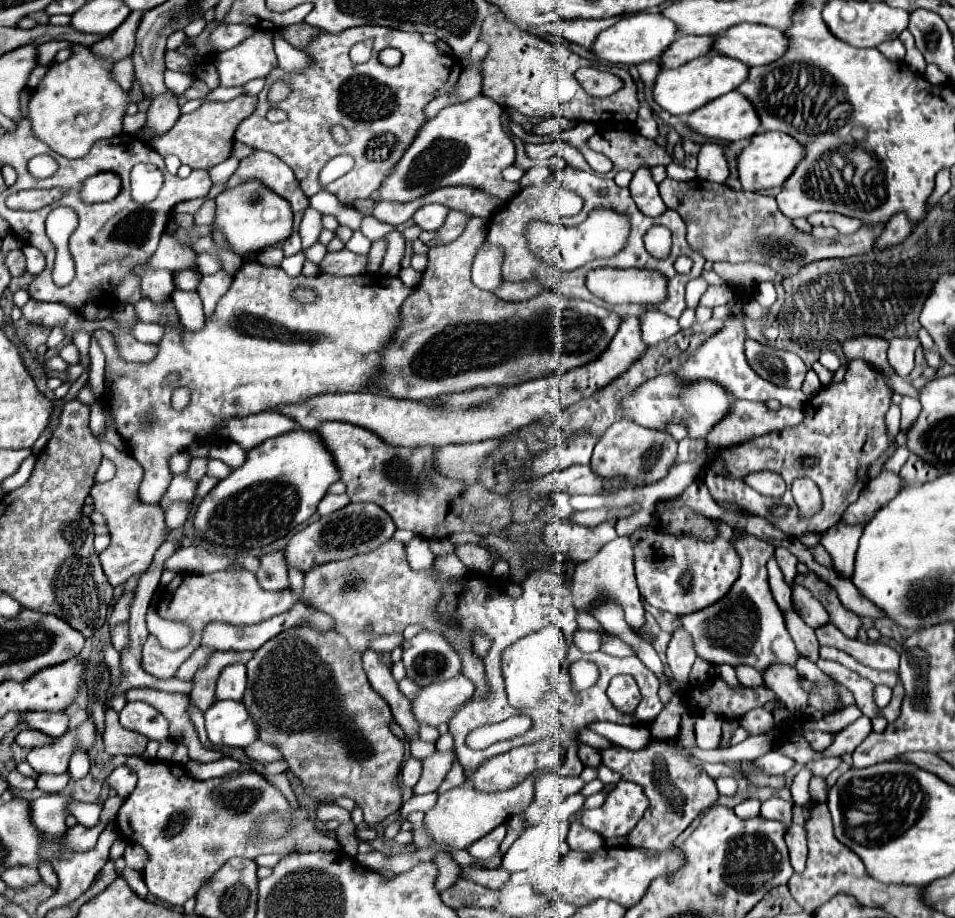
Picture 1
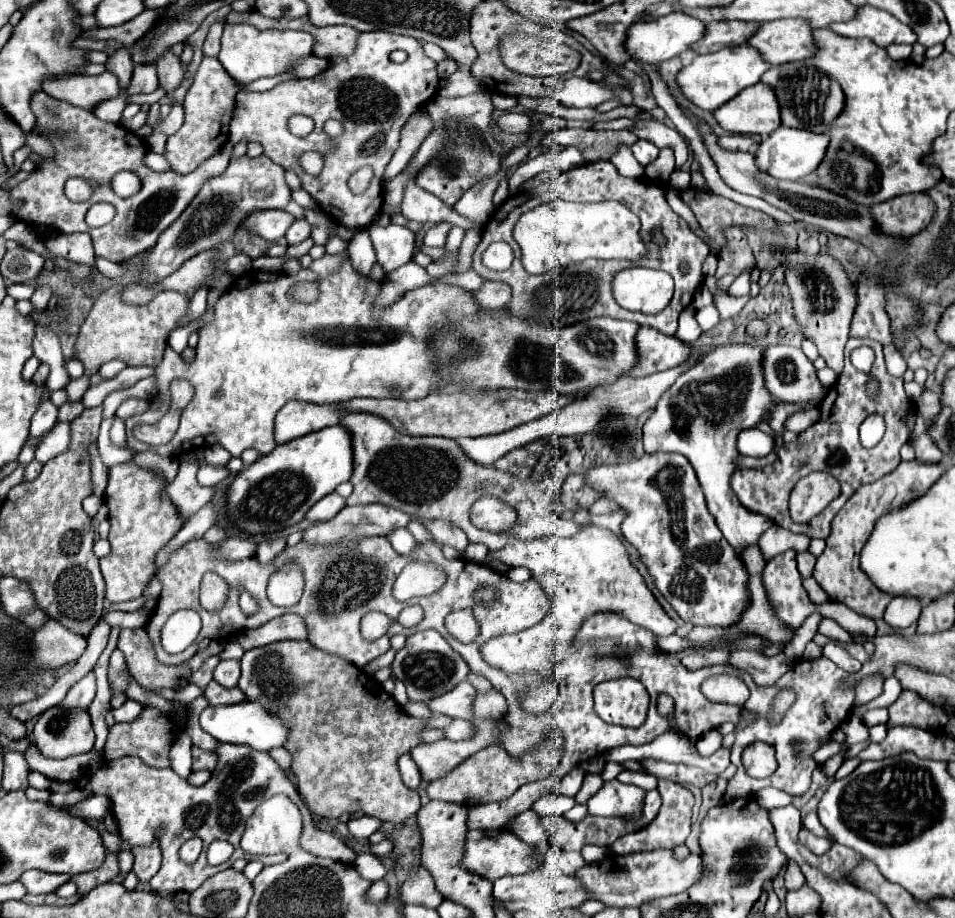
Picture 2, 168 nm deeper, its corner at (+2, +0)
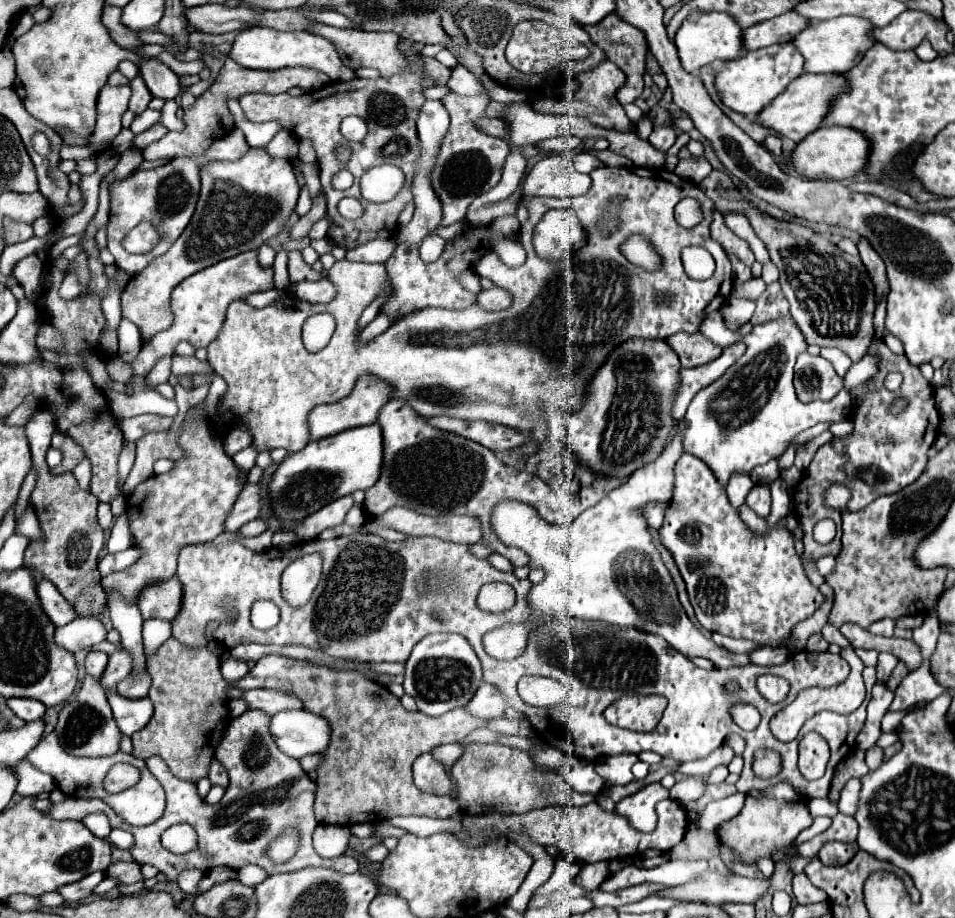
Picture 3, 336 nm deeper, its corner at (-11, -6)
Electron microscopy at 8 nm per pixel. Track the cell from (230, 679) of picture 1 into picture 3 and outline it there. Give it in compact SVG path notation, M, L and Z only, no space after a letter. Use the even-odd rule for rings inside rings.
M227 659L221 663L221 675L227 683L237 683L239 679L243 679L245 675L249 673L249 667L245 661L239 661L239 659Z

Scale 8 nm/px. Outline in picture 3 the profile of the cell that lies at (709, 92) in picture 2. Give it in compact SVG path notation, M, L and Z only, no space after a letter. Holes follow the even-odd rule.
M771 45L757 51L747 51L743 57L727 61L727 67L715 75L715 89L721 103L741 115L755 117L775 95L779 95L789 81L803 73L803 57L793 45Z

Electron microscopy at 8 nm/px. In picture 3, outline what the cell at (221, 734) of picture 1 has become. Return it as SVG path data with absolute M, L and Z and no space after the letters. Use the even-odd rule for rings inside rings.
M287 709L271 717L269 733L285 755L301 759L327 747L331 727L323 717L305 709Z

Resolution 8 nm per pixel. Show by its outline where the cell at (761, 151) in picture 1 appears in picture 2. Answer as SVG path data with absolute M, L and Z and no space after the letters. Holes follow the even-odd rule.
M778 127L770 137L766 137L760 143L756 163L760 171L770 173L776 179L790 179L798 181L818 169L818 163L822 163L822 155L826 155L826 147L830 145L830 137L822 133L792 129L792 127Z

